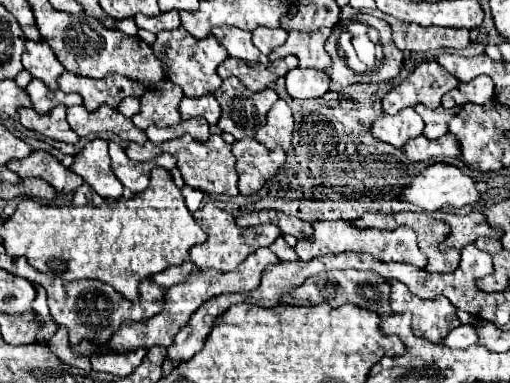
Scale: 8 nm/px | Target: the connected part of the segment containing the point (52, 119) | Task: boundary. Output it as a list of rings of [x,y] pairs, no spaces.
[[[58,105],[44,115],[36,113],[32,107],[20,107],[18,113],[20,113],[20,123],[26,129],[38,131],[38,133],[42,133],[50,139],[62,141],[62,143],[76,143],[78,141],[78,135],[72,131],[72,127],[66,121],[66,107],[64,105]]]

